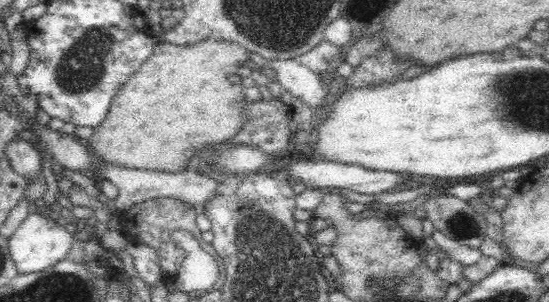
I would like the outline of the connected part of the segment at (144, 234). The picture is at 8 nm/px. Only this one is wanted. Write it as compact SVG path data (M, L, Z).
M158 196L158 198L152 198L152 200L146 200L142 203L134 203L130 208L122 210L122 213L117 213L117 215L119 216L120 230L128 239L150 245L150 247L154 249L154 254L158 255L158 265L160 265L162 272L164 271L165 274L170 273L174 275L183 263L183 248L178 247L170 238L176 228L187 228L198 238L198 242L200 242L202 246L206 246L206 250L212 248L210 244L206 244L204 239L202 239L203 232L200 231L200 228L196 225L197 214L195 208L188 206L187 203L177 198Z

